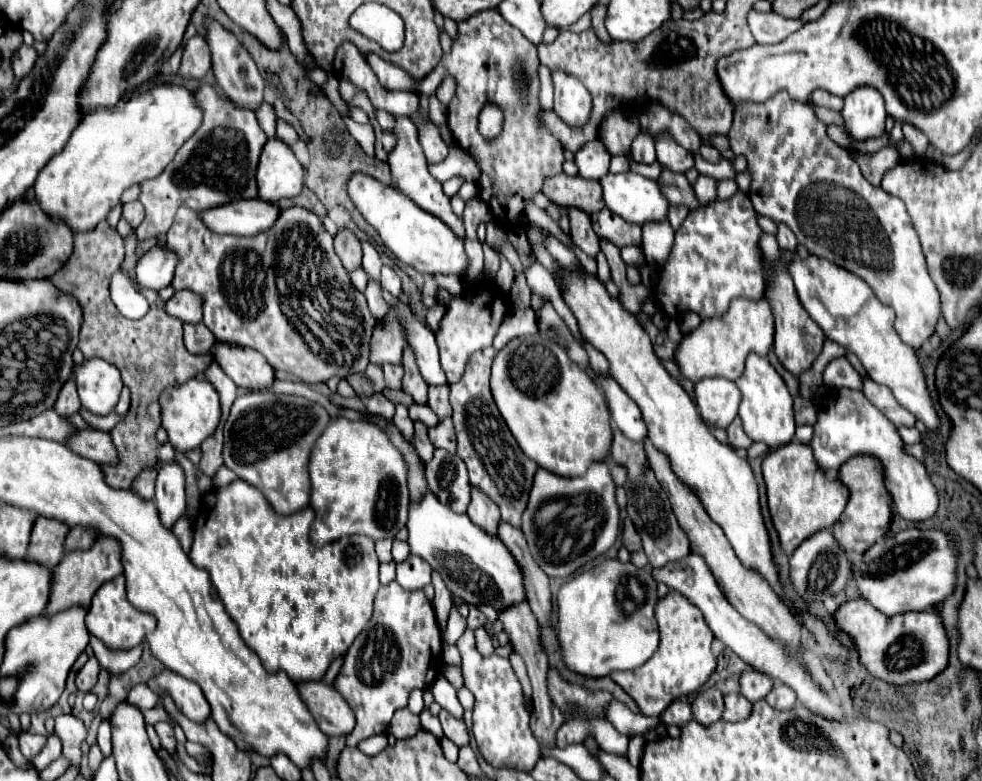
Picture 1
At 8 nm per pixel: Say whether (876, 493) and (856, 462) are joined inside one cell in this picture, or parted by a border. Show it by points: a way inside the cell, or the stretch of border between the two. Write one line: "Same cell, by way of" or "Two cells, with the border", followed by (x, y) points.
Same cell, by way of (868, 478)

